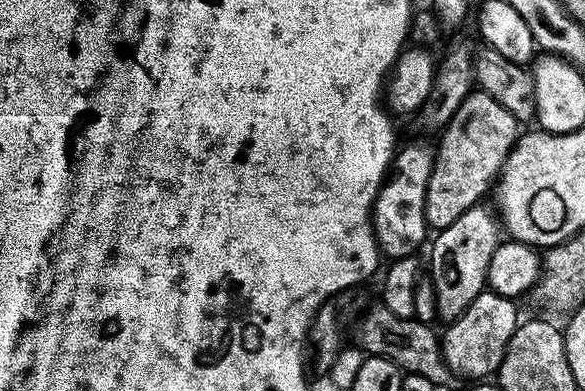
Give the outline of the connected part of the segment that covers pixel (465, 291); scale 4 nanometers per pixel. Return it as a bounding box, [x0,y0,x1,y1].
[429,205,499,325]

